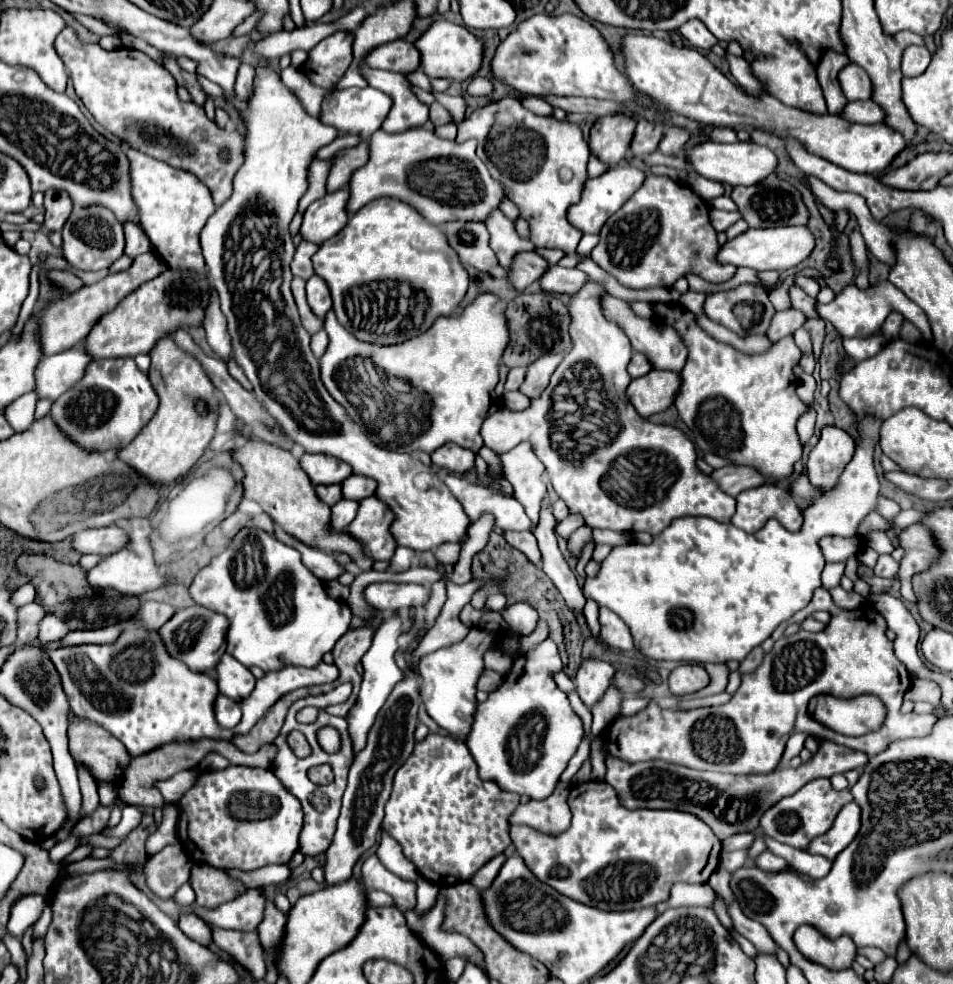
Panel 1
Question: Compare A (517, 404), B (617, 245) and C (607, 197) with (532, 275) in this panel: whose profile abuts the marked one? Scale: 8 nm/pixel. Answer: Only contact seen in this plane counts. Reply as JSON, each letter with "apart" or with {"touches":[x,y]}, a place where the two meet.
{"A":"apart","B":"apart","C":"apart"}

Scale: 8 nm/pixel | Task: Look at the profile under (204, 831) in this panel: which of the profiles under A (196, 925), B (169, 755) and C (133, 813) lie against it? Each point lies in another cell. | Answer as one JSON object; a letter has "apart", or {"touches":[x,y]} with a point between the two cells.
{"A":"apart","B":{"touches":[250,766]},"C":"apart"}

